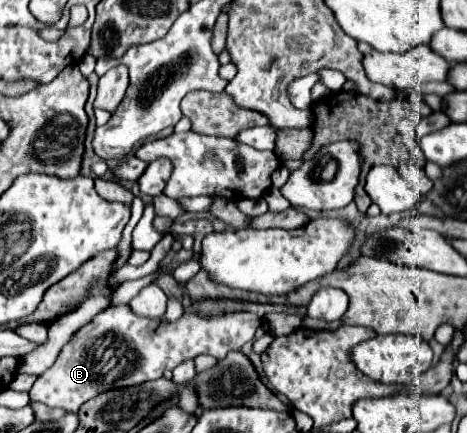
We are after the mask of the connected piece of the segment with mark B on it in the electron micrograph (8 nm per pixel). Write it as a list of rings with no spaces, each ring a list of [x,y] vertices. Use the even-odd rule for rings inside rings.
[[[110,305],[72,335],[72,339],[58,353],[54,365],[36,379],[28,395],[32,401],[40,401],[48,407],[78,411],[86,401],[104,391],[134,387],[146,381],[160,379],[166,369],[174,369],[182,361],[194,359],[202,353],[224,359],[228,351],[242,349],[244,343],[254,339],[254,327],[260,327],[260,319],[248,311],[222,313],[212,317],[184,313],[176,323],[168,323],[164,317],[138,317],[128,305]],[[118,349],[126,349],[124,355],[128,361],[128,373],[110,383],[106,381],[106,375],[108,369],[114,365],[112,359],[120,355]]]

